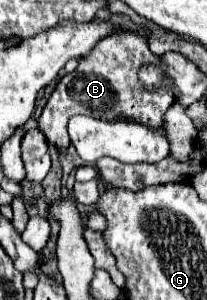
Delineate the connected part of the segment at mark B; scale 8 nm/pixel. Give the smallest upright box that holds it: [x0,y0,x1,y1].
[39,30,175,150]

